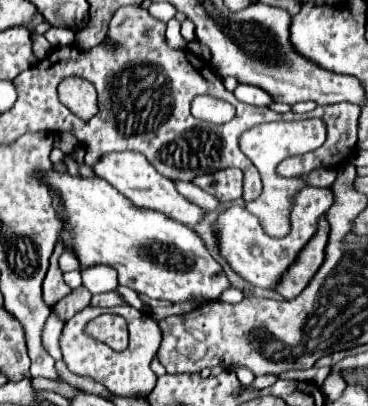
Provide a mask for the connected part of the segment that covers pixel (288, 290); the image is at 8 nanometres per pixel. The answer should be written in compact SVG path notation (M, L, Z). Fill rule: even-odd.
M321 218L317 234L301 250L297 262L289 268L289 272L283 276L281 284L275 288L285 300L293 300L295 296L299 296L301 290L309 284L309 280L317 274L317 270L321 268L321 264L325 260L323 256L325 256L327 240L329 240L329 224L325 218Z

